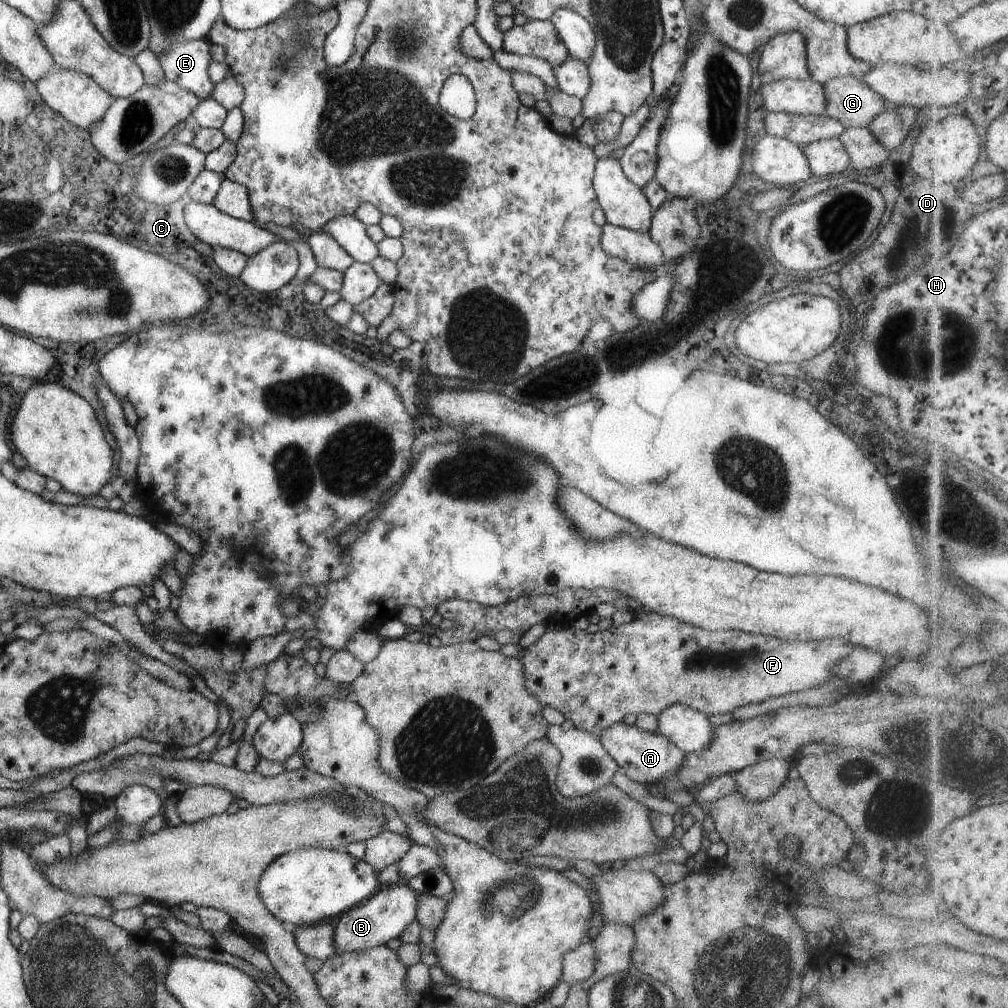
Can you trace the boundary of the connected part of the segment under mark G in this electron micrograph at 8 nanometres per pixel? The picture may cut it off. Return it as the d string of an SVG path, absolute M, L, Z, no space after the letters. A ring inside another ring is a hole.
M853 77L831 78L822 86L825 96L824 117L832 118L845 127L866 127L873 116L888 107L887 101Z

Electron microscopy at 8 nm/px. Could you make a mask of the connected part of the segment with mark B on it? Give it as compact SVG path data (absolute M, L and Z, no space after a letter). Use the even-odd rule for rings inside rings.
M393 884L384 890L379 890L365 898L361 903L345 911L333 930L333 956L343 952L357 952L357 950L369 950L391 938L397 938L401 930L415 920L417 912L417 894L409 886L397 886Z

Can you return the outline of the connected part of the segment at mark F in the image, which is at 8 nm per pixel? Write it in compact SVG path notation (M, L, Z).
M639 610L626 624L611 625L606 630L592 634L575 629L571 624L546 625L540 638L525 648L521 647L516 664L522 669L527 692L533 694L540 705L558 710L565 720L571 720L577 730L597 737L601 730L622 722L627 714L637 716L649 713L657 716L663 708L673 703L689 706L708 717L731 713L734 708L758 703L766 698L821 685L831 677L831 666L849 654L853 647L845 642L845 638L839 637L799 642L735 629L708 631L673 616Z

